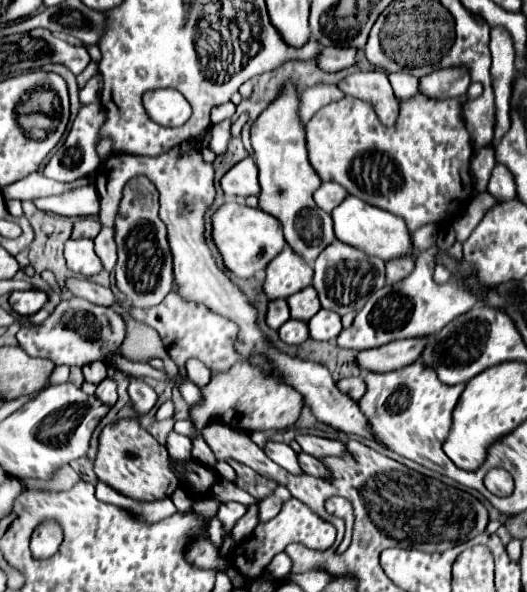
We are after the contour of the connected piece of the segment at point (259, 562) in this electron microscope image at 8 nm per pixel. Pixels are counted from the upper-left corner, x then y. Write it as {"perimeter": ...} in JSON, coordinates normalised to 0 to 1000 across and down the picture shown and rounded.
{"perimeter":[[[552,841],[552,845],[545,845],[545,851],[537,851],[533,865],[518,878],[510,878],[503,885],[491,885],[484,892],[480,905],[472,912],[457,916],[454,926],[446,926],[438,946],[442,946],[446,959],[461,973],[495,973],[499,963],[503,963],[503,956],[514,949],[514,943],[522,936],[537,932],[541,922],[556,919],[556,916],[586,922],[594,929],[620,929],[636,916],[636,892],[624,882],[609,878],[605,872],[598,872],[598,865],[590,865],[590,858],[583,858],[571,845]]]}

